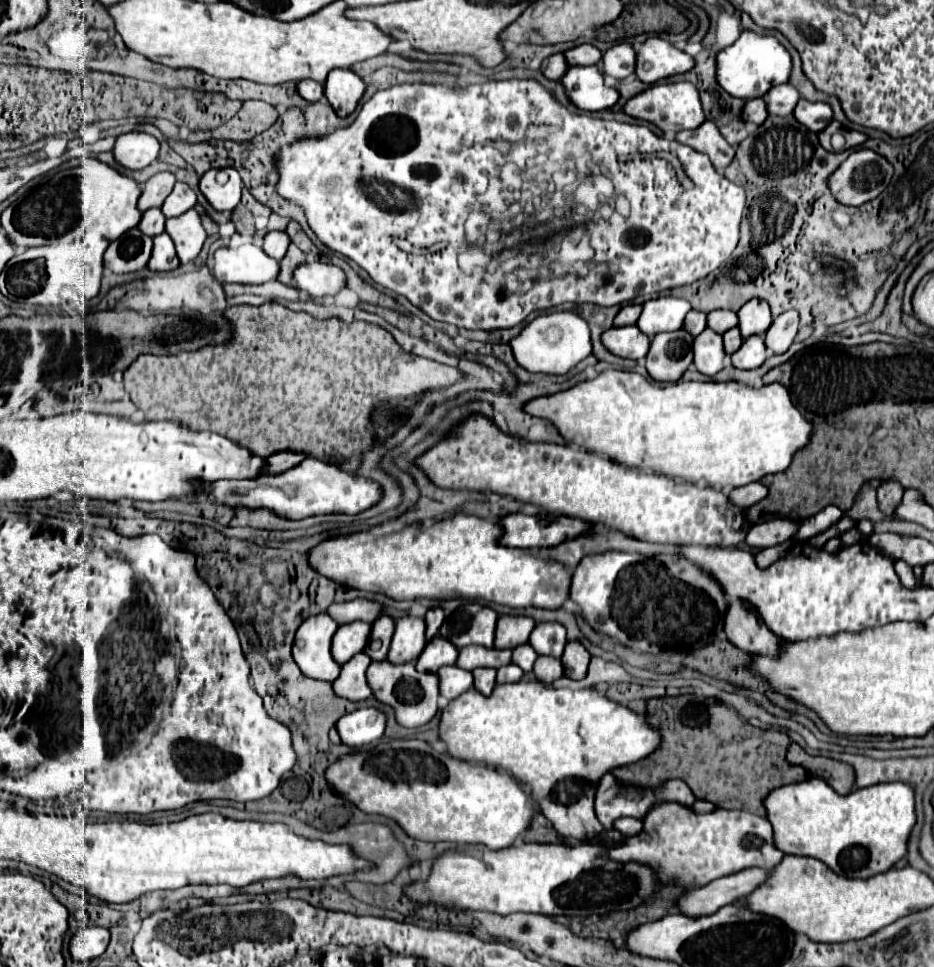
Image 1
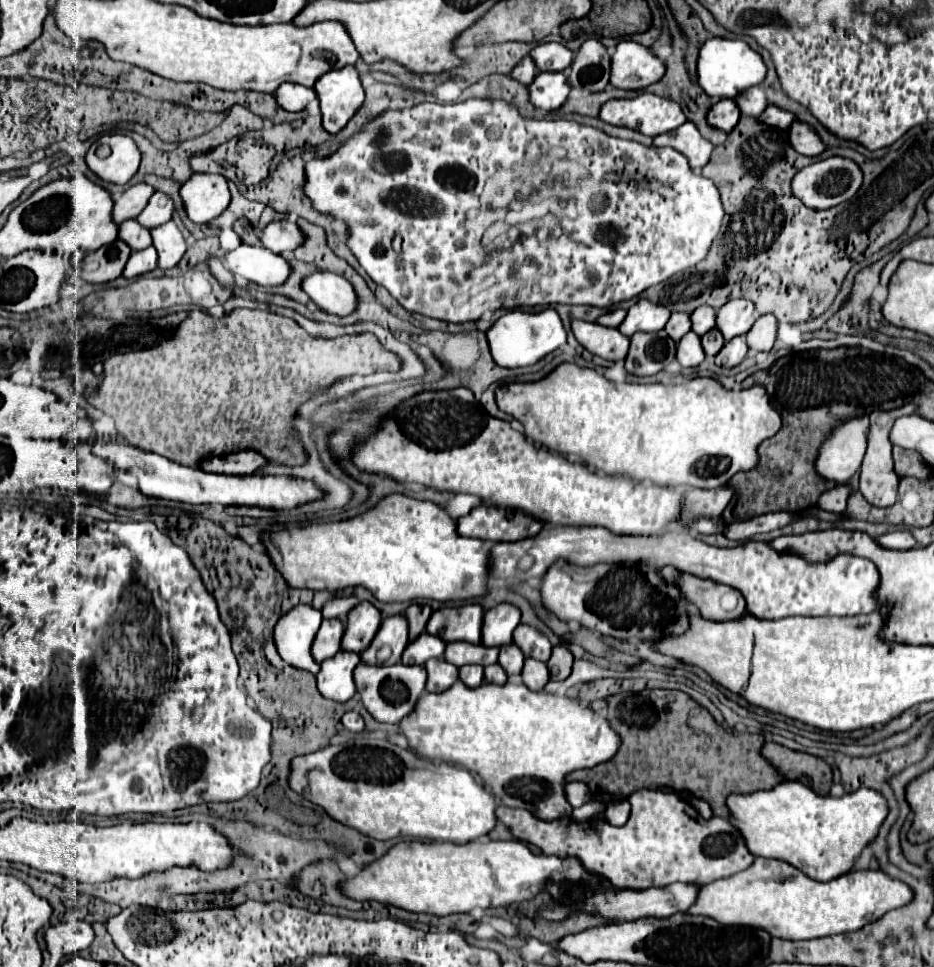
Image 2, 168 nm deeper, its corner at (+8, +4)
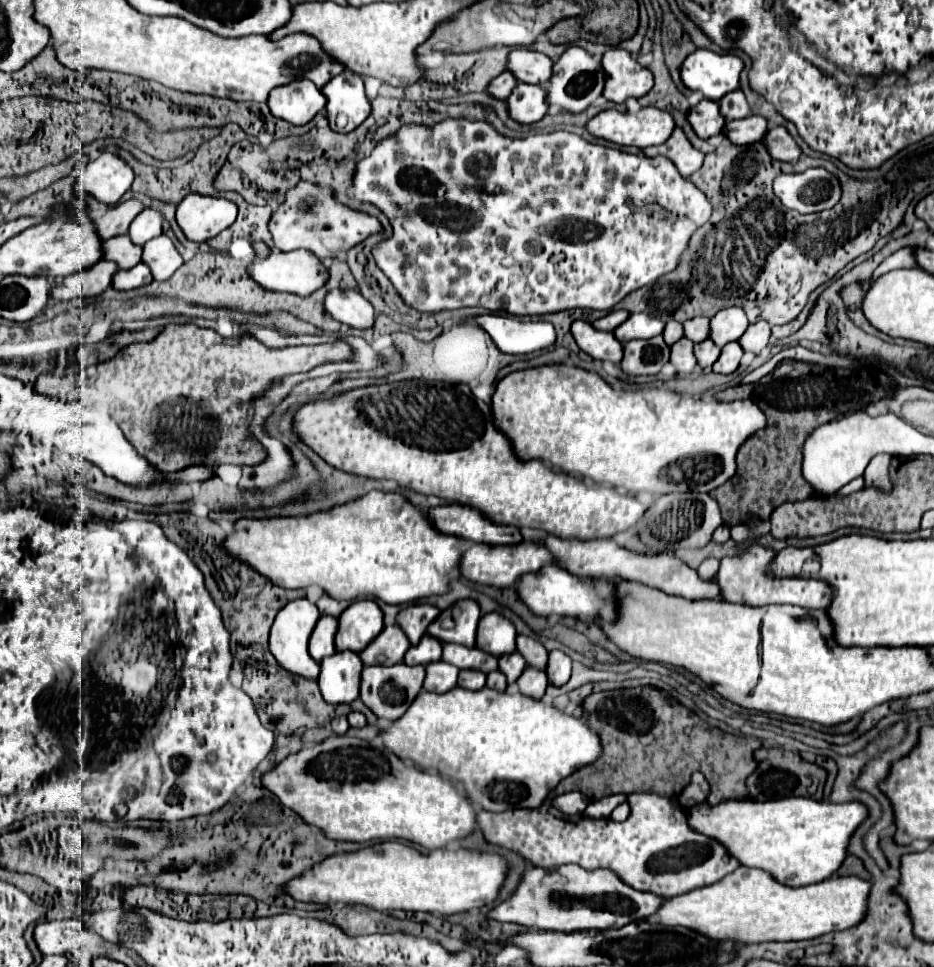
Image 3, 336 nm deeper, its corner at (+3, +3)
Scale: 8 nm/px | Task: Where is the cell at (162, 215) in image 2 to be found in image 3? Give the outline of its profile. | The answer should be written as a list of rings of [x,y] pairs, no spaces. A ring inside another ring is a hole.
[[[152,208],[142,210],[132,220],[132,226],[130,226],[130,232],[128,232],[132,242],[138,244],[138,246],[144,246],[148,240],[152,240],[160,234],[162,234],[162,214],[152,210]]]

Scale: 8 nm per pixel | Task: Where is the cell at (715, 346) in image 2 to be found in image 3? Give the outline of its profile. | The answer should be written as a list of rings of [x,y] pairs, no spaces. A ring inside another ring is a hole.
[[[704,340],[700,344],[694,344],[694,354],[700,368],[710,368],[720,356],[720,348],[716,348],[710,340]]]

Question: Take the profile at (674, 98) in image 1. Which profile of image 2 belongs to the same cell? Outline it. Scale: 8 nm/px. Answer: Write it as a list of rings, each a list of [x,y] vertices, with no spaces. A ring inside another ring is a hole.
[[[641,93],[633,99],[607,101],[601,107],[599,117],[611,125],[625,125],[649,137],[677,129],[687,121],[677,101],[653,93]]]

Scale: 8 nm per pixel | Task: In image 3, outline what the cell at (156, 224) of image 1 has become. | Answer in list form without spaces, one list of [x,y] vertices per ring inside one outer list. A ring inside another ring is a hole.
[[[116,236],[104,242],[104,258],[116,262],[118,270],[130,270],[136,266],[142,258],[142,246],[136,246],[130,242],[128,236]]]

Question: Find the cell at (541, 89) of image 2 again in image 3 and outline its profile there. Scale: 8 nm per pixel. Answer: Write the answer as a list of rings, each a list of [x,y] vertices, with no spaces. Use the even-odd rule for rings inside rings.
[[[518,84],[516,90],[506,98],[508,114],[518,124],[534,124],[544,118],[548,104],[546,104],[546,92],[540,86],[532,84]]]

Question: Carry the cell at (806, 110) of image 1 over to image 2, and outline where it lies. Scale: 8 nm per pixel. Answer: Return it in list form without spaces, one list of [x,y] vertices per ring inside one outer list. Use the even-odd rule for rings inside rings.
[[[769,105],[769,109],[765,109],[765,113],[759,117],[759,121],[779,127],[779,129],[789,129],[791,123],[795,121],[795,115],[791,111],[777,107],[777,105]]]

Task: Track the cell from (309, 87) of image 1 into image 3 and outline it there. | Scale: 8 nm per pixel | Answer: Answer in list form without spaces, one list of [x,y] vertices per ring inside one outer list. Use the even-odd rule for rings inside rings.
[[[310,80],[278,86],[268,96],[270,112],[294,126],[308,124],[326,106],[326,96]]]

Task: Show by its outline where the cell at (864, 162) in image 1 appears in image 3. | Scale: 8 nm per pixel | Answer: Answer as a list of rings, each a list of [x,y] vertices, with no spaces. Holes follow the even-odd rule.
[[[810,168],[802,174],[780,174],[772,188],[786,208],[800,214],[828,210],[840,200],[840,184],[824,168]]]

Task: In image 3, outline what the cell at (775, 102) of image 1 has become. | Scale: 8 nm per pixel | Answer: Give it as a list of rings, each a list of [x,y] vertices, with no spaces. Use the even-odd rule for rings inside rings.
[[[740,90],[724,94],[724,98],[720,98],[718,106],[720,106],[720,112],[724,114],[724,120],[740,120],[750,114],[748,102]]]

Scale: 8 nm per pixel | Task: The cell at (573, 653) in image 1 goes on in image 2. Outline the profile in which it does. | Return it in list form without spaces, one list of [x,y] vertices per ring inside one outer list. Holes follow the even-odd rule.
[[[565,645],[553,647],[553,655],[547,661],[547,667],[549,667],[551,679],[555,679],[555,681],[567,679],[571,675],[571,667],[573,667],[573,655],[571,655],[571,651]]]

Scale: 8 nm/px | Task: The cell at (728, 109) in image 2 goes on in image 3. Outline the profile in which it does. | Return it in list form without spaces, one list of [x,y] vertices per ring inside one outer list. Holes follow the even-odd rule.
[[[700,100],[696,106],[692,106],[688,112],[688,122],[696,136],[700,136],[702,140],[720,134],[724,126],[724,118],[720,116],[718,104],[712,100]]]

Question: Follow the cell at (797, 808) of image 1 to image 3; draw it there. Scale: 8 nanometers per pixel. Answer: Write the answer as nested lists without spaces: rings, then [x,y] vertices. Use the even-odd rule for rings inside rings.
[[[796,796],[770,802],[726,800],[718,806],[702,802],[682,810],[688,814],[692,830],[716,838],[742,866],[760,868],[786,886],[806,886],[830,878],[846,858],[852,832],[868,816],[860,802],[832,804]]]

